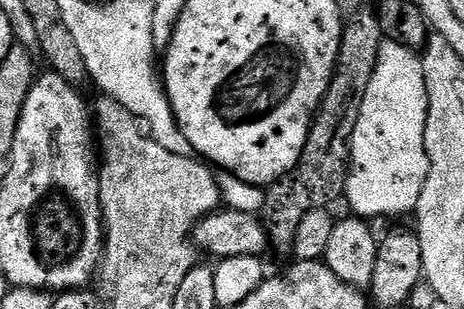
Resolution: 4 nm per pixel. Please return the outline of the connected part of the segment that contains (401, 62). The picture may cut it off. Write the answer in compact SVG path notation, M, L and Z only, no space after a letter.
M384 41L378 52L378 64L374 68L374 76L370 76L370 88L366 88L366 97L362 100L362 112L358 112L358 124L354 128L352 137L352 160L348 167L348 184L346 187L346 202L353 215L365 220L372 218L396 218L399 214L411 215L415 211L418 200L422 196L422 188L426 184L424 161L428 158L424 137L426 136L426 116L428 115L428 97L426 96L426 76L421 55L417 51L406 48L397 42Z

